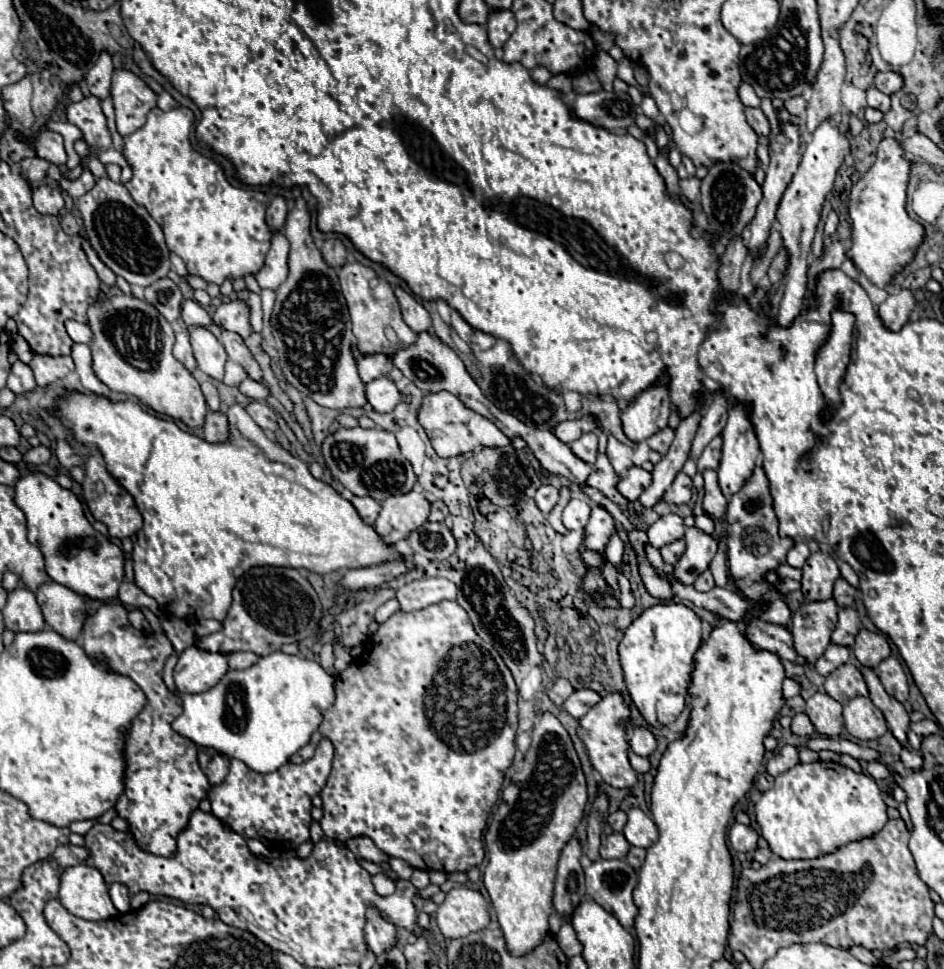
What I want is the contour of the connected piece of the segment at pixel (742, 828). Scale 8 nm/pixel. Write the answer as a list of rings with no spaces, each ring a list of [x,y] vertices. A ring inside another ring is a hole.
[[[735,822],[729,828],[729,842],[737,852],[745,852],[745,854],[753,852],[757,848],[757,840],[759,840],[759,834],[751,826]]]

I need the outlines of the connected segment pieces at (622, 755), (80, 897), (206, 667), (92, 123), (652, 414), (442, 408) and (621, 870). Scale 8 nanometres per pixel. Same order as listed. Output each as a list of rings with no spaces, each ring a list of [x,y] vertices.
[[[613,692],[605,696],[599,706],[593,706],[581,720],[577,728],[577,736],[583,742],[593,768],[601,774],[603,782],[613,786],[613,788],[633,788],[637,784],[637,774],[629,764],[629,744],[625,740],[625,730],[627,730],[627,718],[629,718],[629,708],[623,702],[621,694]]]
[[[87,864],[65,868],[59,886],[59,902],[67,912],[85,920],[109,920],[119,916],[115,906],[111,906],[103,876]]]
[[[189,646],[179,654],[173,678],[179,692],[197,694],[213,688],[227,670],[227,654],[207,652],[197,646]]]
[[[85,96],[79,102],[69,102],[65,106],[67,122],[81,130],[81,140],[87,144],[91,156],[111,148],[111,134],[107,128],[107,118],[101,110],[101,102],[95,96]]]
[[[663,374],[653,386],[639,392],[627,408],[621,410],[623,432],[633,442],[647,440],[655,430],[667,426],[667,418],[671,414],[669,400],[669,378]]]
[[[445,390],[425,396],[423,406],[419,410],[419,422],[425,428],[435,452],[443,458],[473,452],[477,446],[507,446],[511,442],[491,420],[465,408],[459,398],[447,394]]]
[[[595,860],[585,868],[587,894],[611,912],[623,928],[631,928],[639,914],[633,902],[637,872],[625,860]]]

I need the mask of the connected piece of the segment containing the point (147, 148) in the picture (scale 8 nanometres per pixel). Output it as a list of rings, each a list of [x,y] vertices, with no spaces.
[[[183,106],[169,112],[153,108],[147,114],[145,124],[125,138],[125,158],[133,168],[133,178],[125,186],[131,192],[133,200],[145,206],[147,212],[159,222],[169,250],[185,262],[189,274],[201,276],[203,280],[215,284],[221,284],[225,278],[243,278],[245,274],[257,274],[271,246],[271,230],[265,222],[269,198],[261,190],[235,188],[213,158],[207,158],[193,150],[189,142],[193,120],[193,112]]]

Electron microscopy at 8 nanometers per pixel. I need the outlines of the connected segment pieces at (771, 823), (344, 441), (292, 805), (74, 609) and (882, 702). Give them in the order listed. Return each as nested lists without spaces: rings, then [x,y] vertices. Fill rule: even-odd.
[[[821,760],[799,764],[779,774],[773,788],[763,792],[755,804],[755,818],[769,848],[785,860],[829,854],[843,846],[843,842],[879,832],[889,820],[881,790],[871,776],[855,774],[837,762]]]
[[[339,428],[335,434],[327,434],[321,444],[321,454],[337,482],[341,482],[355,496],[371,496],[377,502],[385,500],[387,496],[405,494],[417,480],[409,460],[403,458],[395,436],[387,430]]]
[[[323,740],[311,760],[301,764],[289,762],[271,774],[253,772],[241,760],[231,760],[227,778],[209,790],[211,812],[243,838],[255,838],[277,852],[293,850],[309,840],[311,798],[325,786],[327,774],[331,772],[331,758],[333,746]]]
[[[53,580],[43,582],[35,592],[37,604],[43,610],[45,622],[67,640],[75,640],[83,628],[87,616],[87,604],[83,596],[71,588]]]
[[[857,664],[857,668],[859,668],[861,674],[865,676],[865,682],[867,682],[867,688],[869,688],[869,698],[871,698],[873,704],[883,712],[883,716],[885,716],[885,720],[887,720],[887,724],[889,724],[889,730],[893,732],[893,736],[895,736],[899,742],[907,742],[909,716],[907,716],[903,704],[901,704],[901,702],[895,702],[895,698],[891,698],[891,696],[883,690],[883,686],[881,686],[881,682],[879,682],[879,678],[877,678],[877,674],[875,674],[873,668],[861,666],[861,664]]]

